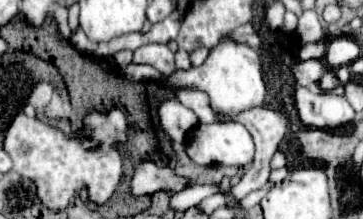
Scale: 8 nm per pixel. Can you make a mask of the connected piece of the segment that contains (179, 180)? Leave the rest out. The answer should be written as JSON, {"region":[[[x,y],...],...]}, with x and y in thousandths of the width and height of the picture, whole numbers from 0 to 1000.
{"region":[[[399,726],[372,763],[361,808],[361,890],[421,890],[427,872],[493,881],[521,845],[521,817],[488,799],[466,753],[433,763],[421,735]]]}

